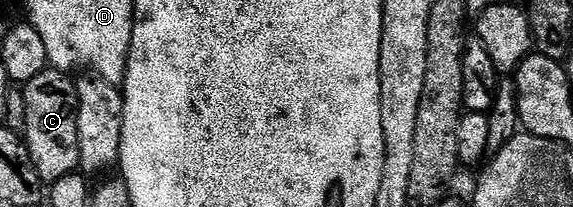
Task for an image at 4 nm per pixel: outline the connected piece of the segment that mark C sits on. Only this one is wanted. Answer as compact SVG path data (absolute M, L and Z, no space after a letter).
M50 66L44 68L39 74L35 74L35 78L31 78L23 85L26 102L26 124L23 139L31 154L31 162L39 174L39 178L46 185L54 184L64 176L74 175L81 162L77 145L77 97L74 81L69 79L70 77L66 73L59 72Z

